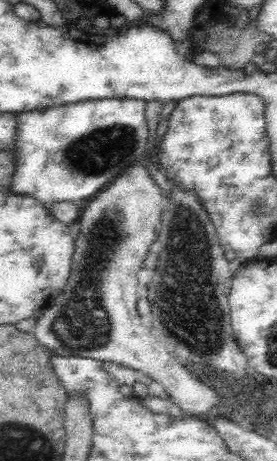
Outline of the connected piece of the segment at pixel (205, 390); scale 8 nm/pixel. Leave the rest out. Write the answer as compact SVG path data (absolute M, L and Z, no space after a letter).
M145 164L129 166L105 190L91 198L79 220L81 230L75 238L75 254L71 260L69 282L65 290L51 300L51 306L41 314L31 332L43 346L51 348L57 356L79 356L91 358L101 364L115 362L119 366L133 368L141 376L145 374L163 384L165 392L171 396L171 402L175 402L183 410L183 416L205 418L205 412L217 402L221 402L219 392L199 382L191 368L181 366L177 356L173 356L171 350L167 350L163 342L159 342L159 338L151 334L149 326L141 324L141 318L137 314L137 272L145 266L147 250L153 244L153 240L157 240L159 224L163 218L163 206L165 196L161 194L157 182L153 180Z

